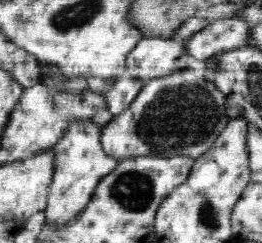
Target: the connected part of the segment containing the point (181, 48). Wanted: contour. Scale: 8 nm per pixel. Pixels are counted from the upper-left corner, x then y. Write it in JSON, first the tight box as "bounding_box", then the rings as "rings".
{"bounding_box":[124,38,189,83],"rings":[[[141,38],[127,54],[124,73],[147,83],[150,79],[184,70],[189,56],[181,39]]]}

